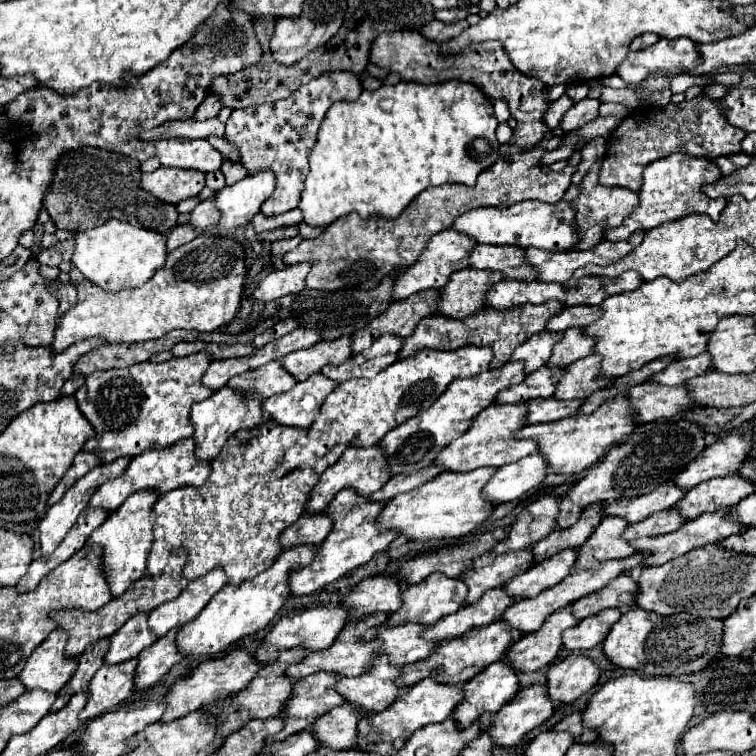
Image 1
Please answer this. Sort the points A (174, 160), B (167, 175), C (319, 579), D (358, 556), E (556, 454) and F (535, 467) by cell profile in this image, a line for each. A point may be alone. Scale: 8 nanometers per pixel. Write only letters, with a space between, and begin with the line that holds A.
A
B
C D
E
F

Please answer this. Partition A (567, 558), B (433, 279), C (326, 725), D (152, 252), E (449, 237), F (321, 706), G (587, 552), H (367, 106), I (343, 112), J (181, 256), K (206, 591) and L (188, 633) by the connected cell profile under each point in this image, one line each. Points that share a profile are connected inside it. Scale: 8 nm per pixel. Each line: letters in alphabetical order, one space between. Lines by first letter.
A
B E
C
D
F
G
H I
J
K
L

